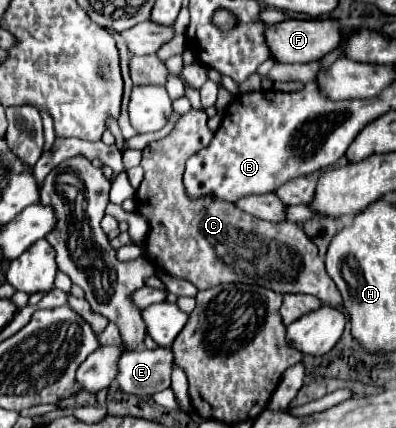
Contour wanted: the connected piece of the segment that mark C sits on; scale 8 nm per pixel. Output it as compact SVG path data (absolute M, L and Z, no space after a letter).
M192 108L188 114L184 114L174 130L156 142L150 142L142 150L142 168L144 168L144 180L140 188L134 194L136 212L142 214L150 226L148 236L144 240L146 260L150 260L158 270L192 282L198 290L208 290L212 286L218 286L222 282L258 282L260 286L288 294L288 292L302 292L318 296L322 302L342 306L342 294L338 292L334 280L326 274L324 262L318 256L316 244L304 234L304 230L294 222L268 222L262 218L254 218L246 214L244 210L238 210L234 204L224 202L220 198L212 198L210 194L202 198L190 198L184 190L182 174L186 160L196 154L198 150L206 148L212 140L212 132L206 126L206 112Z

